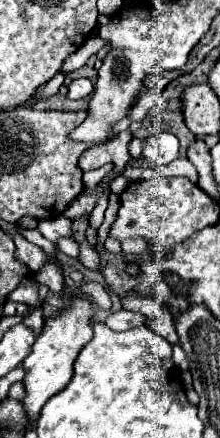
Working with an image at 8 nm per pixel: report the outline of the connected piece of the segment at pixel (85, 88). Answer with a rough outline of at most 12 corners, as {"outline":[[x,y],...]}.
{"outline":[[87,78],[69,84],[67,98],[79,100],[93,92],[93,82]]}

